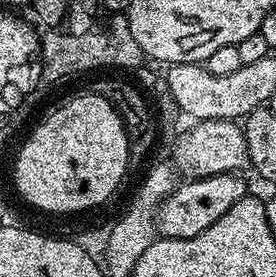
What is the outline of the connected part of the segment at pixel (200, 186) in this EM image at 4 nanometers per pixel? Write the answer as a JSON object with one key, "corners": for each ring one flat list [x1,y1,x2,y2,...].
{"corners":[[239,173,215,174,209,178,194,178,181,181,160,201,154,210,154,230,162,238,189,238,198,236,198,232,206,232,214,220,224,216,226,212,238,204,249,193,248,186,240,179]]}

